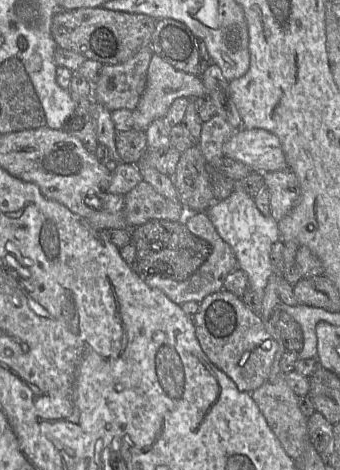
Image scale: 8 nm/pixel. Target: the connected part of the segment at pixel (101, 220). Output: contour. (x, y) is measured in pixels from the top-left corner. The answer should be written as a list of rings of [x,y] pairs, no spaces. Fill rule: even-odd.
[[[99,193],[96,196],[86,197],[85,203],[92,208],[99,209],[86,218],[94,228],[98,230],[128,228],[124,215],[124,195]]]

